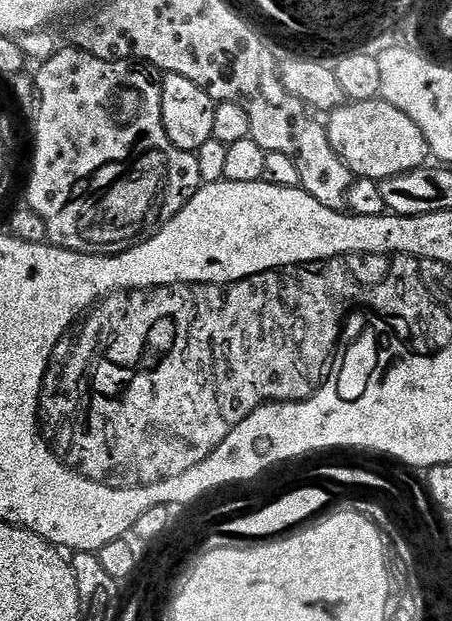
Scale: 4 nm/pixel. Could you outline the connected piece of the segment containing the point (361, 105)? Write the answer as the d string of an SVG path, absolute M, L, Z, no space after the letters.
M379 97L355 103L347 101L325 116L324 126L332 149L336 149L344 165L348 165L350 172L359 179L381 181L388 177L396 177L400 173L408 173L417 167L427 166L430 146L424 141L424 133L420 133L416 121L412 121L408 113L400 113L396 105L388 105L388 101L384 98Z

